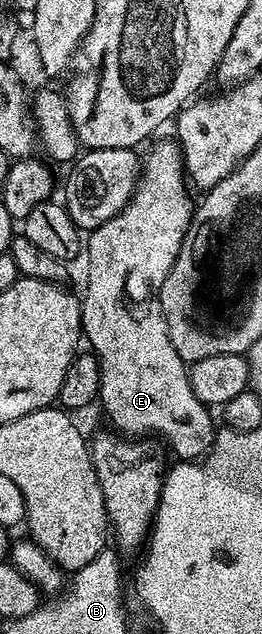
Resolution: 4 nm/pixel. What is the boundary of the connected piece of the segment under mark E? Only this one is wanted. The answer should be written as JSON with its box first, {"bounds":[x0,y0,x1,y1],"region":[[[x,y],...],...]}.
{"bounds":[80,139,215,462],"region":[[[172,139],[169,140],[155,145],[149,153],[144,153],[137,188],[133,191],[133,197],[129,199],[127,206],[123,206],[123,210],[119,214],[115,214],[115,218],[103,222],[103,226],[94,228],[88,233],[87,256],[89,252],[89,277],[85,280],[85,296],[82,295],[80,297],[81,330],[87,344],[89,340],[90,345],[88,344],[88,347],[99,362],[99,370],[101,371],[99,405],[101,404],[106,418],[109,419],[108,427],[116,430],[125,438],[160,438],[162,441],[165,439],[173,447],[173,452],[177,455],[177,458],[185,462],[193,462],[198,458],[204,457],[209,449],[212,448],[215,439],[215,427],[213,428],[213,420],[209,417],[210,409],[203,402],[199,402],[199,398],[195,398],[195,394],[191,390],[189,369],[186,361],[179,358],[175,346],[171,346],[171,338],[167,334],[167,322],[163,318],[163,310],[161,309],[161,287],[171,270],[171,266],[175,262],[175,258],[179,254],[179,246],[183,246],[183,238],[187,234],[189,224],[193,221],[193,213],[195,211],[195,200],[189,197],[191,188],[187,183],[185,161],[181,158],[181,145]]]}

